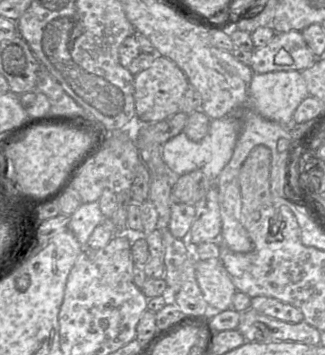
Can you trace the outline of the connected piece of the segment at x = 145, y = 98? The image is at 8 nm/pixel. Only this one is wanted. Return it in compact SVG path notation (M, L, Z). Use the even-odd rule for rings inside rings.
M156 55L149 68L134 76L134 98L139 124L153 124L180 112L181 100L189 87L185 73L169 58Z

